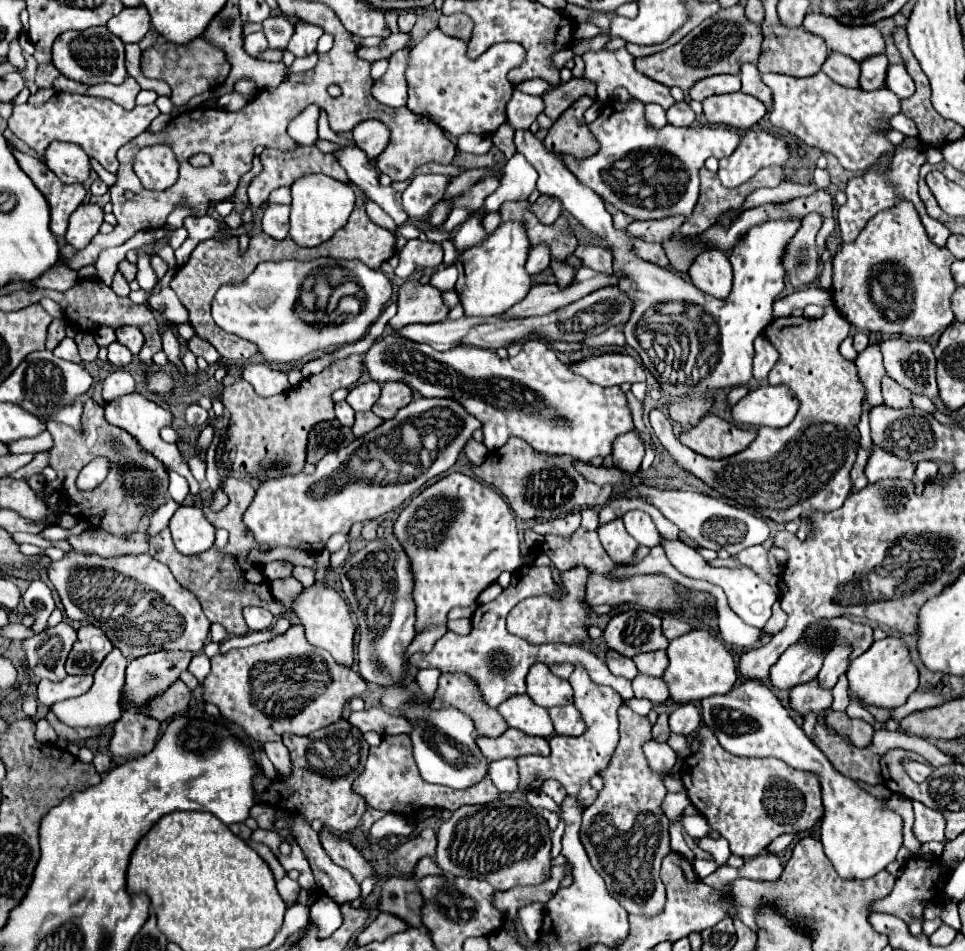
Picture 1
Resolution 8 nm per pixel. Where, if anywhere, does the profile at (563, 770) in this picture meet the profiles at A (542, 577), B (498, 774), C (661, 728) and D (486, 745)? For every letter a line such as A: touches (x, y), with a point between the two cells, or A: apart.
A: touches (600, 683)
B: touches (518, 774)
C: apart
D: touches (538, 754)

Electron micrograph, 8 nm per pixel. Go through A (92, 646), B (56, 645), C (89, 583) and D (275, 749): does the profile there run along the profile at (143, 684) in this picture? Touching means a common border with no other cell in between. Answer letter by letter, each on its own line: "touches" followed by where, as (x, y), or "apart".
A: apart
B: apart
C: touches (156, 651)
D: apart

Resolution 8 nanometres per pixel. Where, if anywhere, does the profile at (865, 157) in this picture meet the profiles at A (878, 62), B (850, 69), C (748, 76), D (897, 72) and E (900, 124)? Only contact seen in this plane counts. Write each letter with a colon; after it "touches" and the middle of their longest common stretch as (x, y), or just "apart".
A: touches (871, 89)
B: touches (836, 81)
C: touches (769, 90)
D: touches (893, 92)
E: touches (889, 116)

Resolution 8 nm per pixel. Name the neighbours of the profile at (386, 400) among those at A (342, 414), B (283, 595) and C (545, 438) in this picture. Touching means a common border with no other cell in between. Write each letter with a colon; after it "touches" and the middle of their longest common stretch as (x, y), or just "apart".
A: apart
B: apart
C: touches (399, 381)

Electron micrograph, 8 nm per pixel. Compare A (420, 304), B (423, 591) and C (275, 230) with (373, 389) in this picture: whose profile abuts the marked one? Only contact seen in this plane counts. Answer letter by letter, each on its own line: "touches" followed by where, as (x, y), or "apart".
A: apart
B: apart
C: apart

